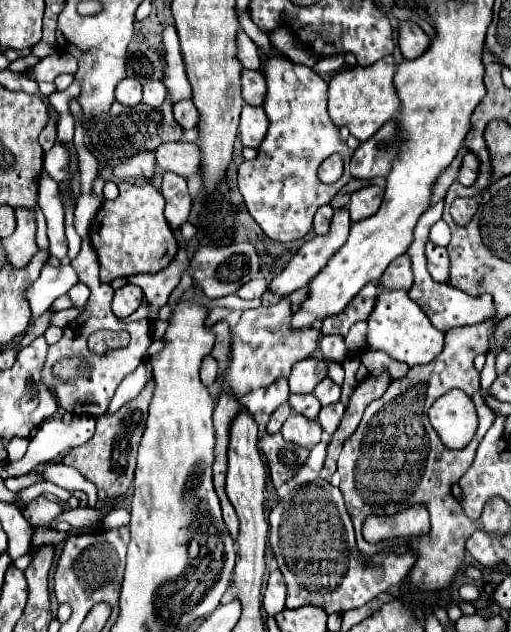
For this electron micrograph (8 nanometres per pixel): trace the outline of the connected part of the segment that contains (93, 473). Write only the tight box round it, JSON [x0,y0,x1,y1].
[62,380,154,500]

